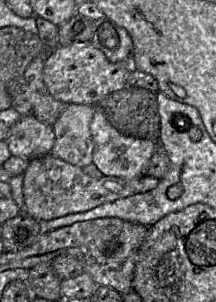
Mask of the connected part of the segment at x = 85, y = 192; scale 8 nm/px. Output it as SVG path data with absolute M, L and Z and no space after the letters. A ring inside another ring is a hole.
M48 154L29 160L23 174L24 202L21 211L38 221L48 221L72 213L86 212L108 202L151 191L160 181L151 176L140 176L135 179L103 176L94 179L86 175L82 168Z

